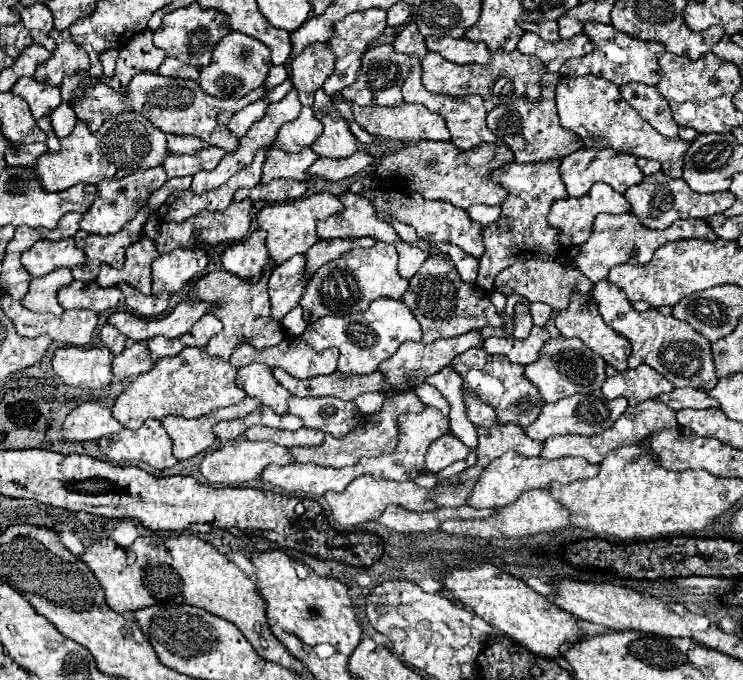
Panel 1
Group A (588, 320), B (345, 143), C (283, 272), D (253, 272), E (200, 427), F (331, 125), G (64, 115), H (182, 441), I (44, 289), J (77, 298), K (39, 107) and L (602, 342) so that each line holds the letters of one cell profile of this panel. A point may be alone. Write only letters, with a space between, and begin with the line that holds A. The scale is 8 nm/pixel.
A L
B F
C
D
E H
G
I
J
K

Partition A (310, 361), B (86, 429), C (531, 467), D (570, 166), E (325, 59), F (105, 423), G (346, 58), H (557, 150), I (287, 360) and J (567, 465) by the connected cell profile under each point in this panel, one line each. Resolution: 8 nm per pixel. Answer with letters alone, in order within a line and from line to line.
A I
B F
C J
D
E
G
H

